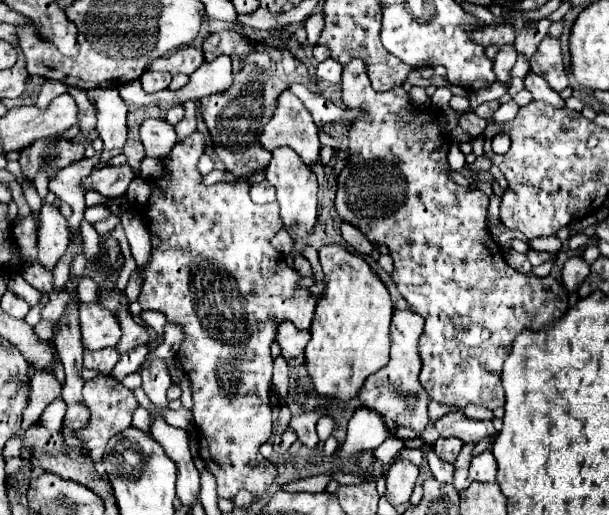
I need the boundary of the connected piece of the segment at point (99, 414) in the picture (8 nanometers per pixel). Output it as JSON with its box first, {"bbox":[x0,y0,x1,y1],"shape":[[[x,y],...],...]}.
{"bbox":[74,376,138,462],"shape":[[[100,376],[100,378],[94,378],[94,380],[88,380],[84,384],[84,402],[86,402],[86,408],[90,410],[90,424],[86,424],[84,428],[76,430],[74,436],[78,440],[82,440],[84,444],[84,450],[90,454],[90,458],[94,462],[102,462],[102,454],[104,454],[104,448],[106,448],[106,442],[112,434],[116,432],[122,432],[124,428],[130,426],[132,422],[132,412],[136,410],[138,402],[134,400],[132,392],[128,388],[124,388],[118,380],[114,380],[112,376]]]}

